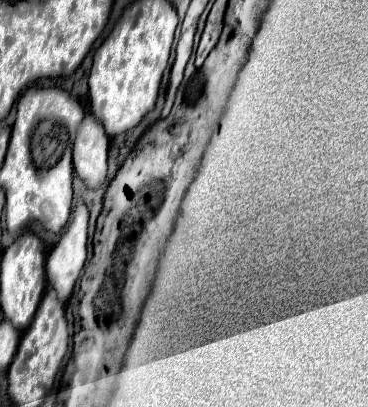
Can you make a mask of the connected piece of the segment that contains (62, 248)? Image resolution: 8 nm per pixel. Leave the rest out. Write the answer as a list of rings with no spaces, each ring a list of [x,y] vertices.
[[[77,201],[71,221],[67,223],[67,227],[65,227],[61,239],[57,241],[57,245],[53,247],[51,255],[47,257],[47,281],[51,287],[55,287],[61,303],[65,303],[69,299],[69,295],[75,287],[75,281],[83,269],[85,257],[87,257],[87,221],[89,221],[89,211],[83,201]]]

